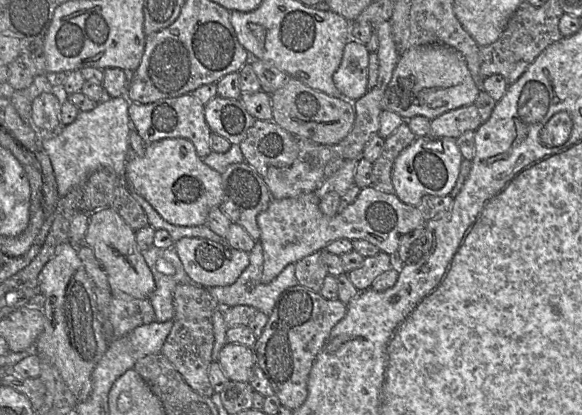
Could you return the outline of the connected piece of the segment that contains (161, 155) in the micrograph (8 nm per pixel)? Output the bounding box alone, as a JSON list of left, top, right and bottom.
[125,138,223,226]

